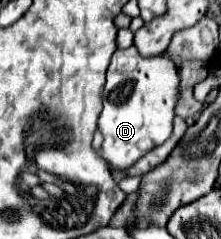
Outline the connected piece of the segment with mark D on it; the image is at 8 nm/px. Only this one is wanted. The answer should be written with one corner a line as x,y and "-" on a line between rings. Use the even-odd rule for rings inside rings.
135,46
117,50
111,58
109,70
107,70
107,84
103,94
103,112
99,116
99,130
105,136
105,142
99,150
99,154
117,170
123,170
125,166
131,166
131,162
139,160
149,150
163,144
173,130
173,118
175,118
175,106
179,100
179,86
181,76
177,74
177,64
167,58
167,54
157,56
141,56

